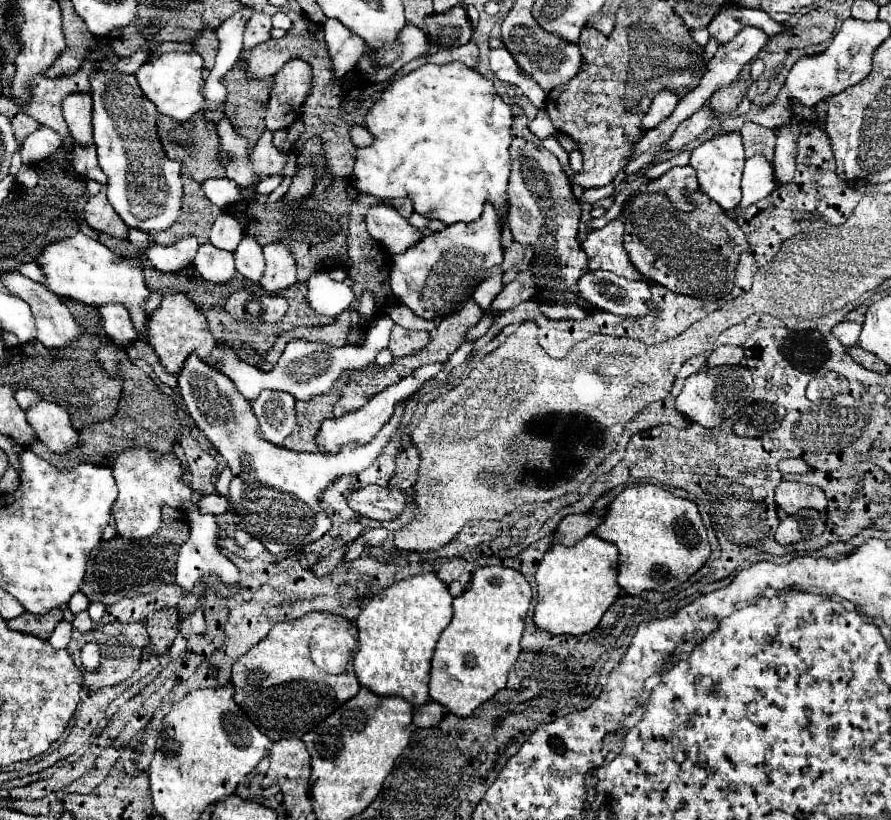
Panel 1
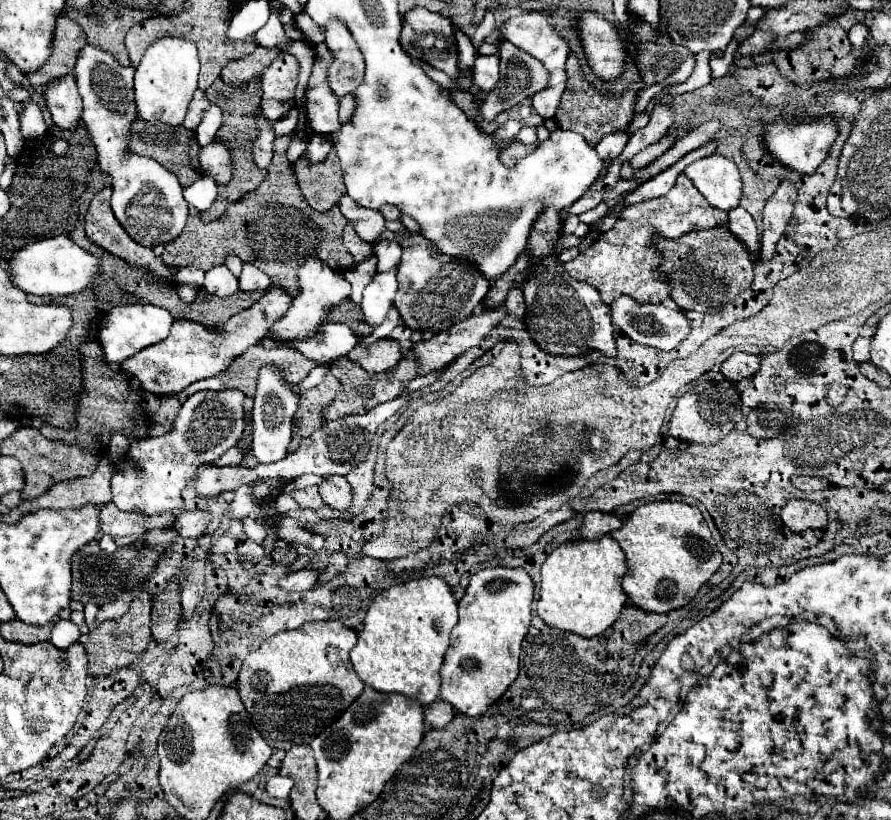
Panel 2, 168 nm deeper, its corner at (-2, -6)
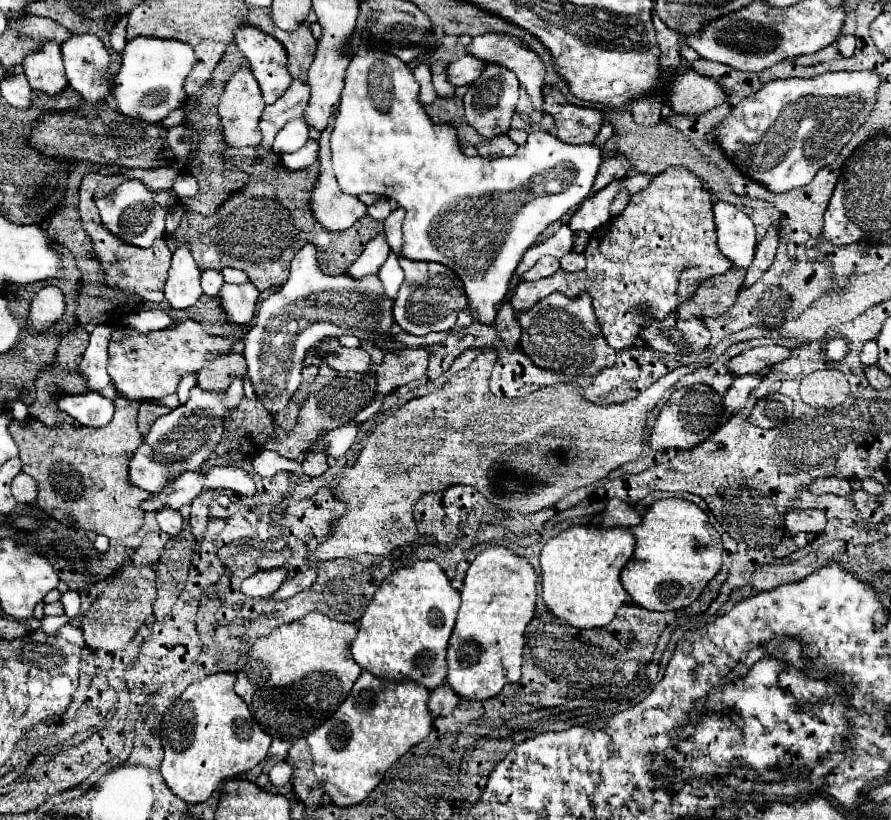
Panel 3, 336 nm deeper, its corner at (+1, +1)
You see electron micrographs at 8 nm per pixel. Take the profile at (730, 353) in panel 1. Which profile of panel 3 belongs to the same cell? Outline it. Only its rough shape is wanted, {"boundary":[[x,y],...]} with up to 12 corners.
{"boundary":[[760,346],[728,362],[734,376],[758,374],[786,358],[784,346]]}

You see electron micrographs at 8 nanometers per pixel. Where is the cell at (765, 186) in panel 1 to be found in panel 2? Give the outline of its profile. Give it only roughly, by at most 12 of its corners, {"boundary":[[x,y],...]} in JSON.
{"boundary":[[743,207],[729,211],[729,229],[751,253],[759,251],[759,231]]}

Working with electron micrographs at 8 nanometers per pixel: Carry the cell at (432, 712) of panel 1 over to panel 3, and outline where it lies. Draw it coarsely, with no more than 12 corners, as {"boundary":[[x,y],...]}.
{"boundary":[[448,684],[430,692],[432,716],[448,716],[460,696]]}

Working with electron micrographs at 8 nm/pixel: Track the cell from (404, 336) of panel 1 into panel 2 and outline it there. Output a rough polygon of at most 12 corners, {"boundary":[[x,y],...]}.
{"boundary":[[401,341],[357,343],[349,357],[363,369],[389,371],[403,359]]}

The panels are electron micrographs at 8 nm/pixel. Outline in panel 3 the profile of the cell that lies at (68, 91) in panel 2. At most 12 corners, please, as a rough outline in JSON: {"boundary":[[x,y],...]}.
{"boundary":[[42,42],[22,60],[32,90],[54,96],[68,84],[60,46]]}

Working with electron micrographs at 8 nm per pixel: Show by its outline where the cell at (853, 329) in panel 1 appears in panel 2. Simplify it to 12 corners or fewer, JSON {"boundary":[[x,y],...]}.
{"boundary":[[859,337],[853,343],[853,359],[869,361],[869,339]]}

